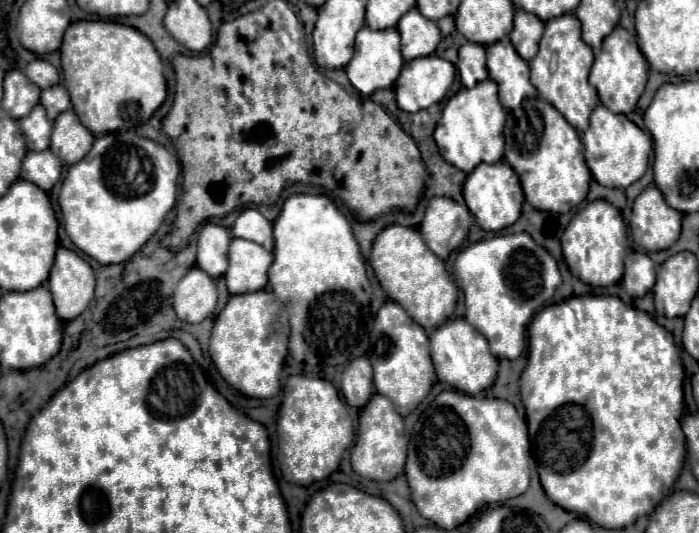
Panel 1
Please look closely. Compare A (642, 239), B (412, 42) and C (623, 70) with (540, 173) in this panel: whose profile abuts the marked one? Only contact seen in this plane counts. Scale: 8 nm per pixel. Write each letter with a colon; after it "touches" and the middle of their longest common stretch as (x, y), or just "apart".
A: apart
B: apart
C: apart

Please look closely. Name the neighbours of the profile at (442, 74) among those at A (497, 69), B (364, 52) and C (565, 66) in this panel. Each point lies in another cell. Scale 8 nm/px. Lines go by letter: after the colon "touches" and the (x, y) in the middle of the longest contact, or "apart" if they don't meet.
A: apart
B: touches (398, 75)
C: apart

